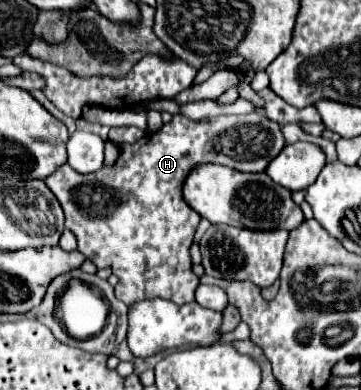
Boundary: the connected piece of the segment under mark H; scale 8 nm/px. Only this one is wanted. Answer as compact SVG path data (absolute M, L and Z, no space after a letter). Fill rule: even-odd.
M259 113L251 115L219 115L193 121L185 115L175 115L157 133L147 133L137 143L119 145L119 157L113 165L103 165L97 173L79 175L69 165L59 167L47 177L47 187L59 199L65 211L65 227L77 237L77 251L91 259L97 269L109 267L119 277L115 295L127 307L143 299L163 297L173 303L193 303L199 277L193 273L189 249L195 241L195 229L201 215L187 207L181 187L189 171L199 163L217 163L243 173L263 173L271 159L275 159L285 147L281 125Z

